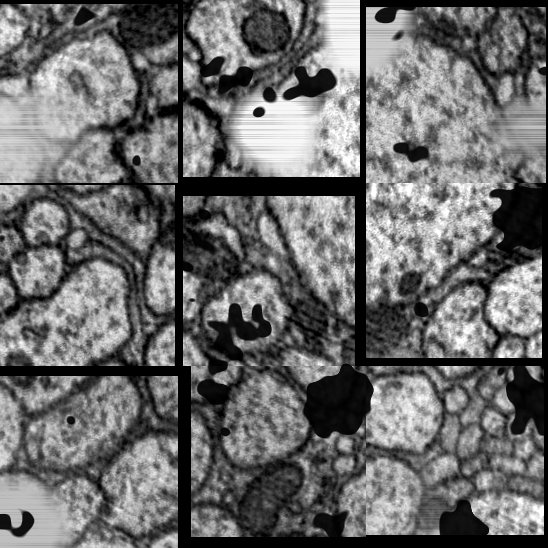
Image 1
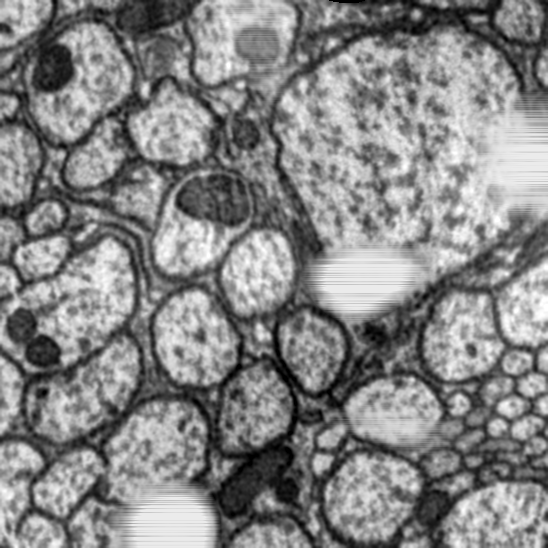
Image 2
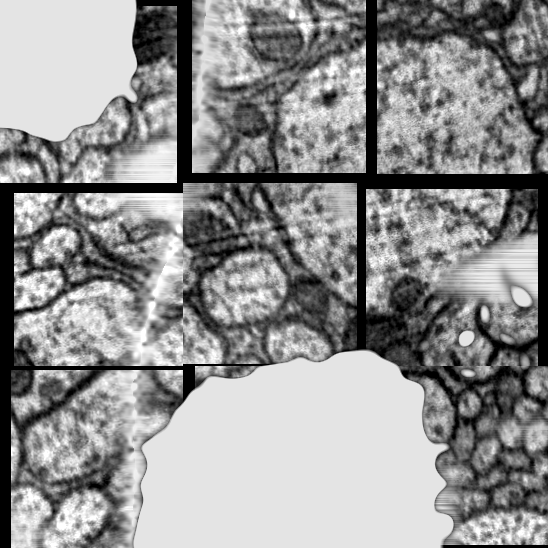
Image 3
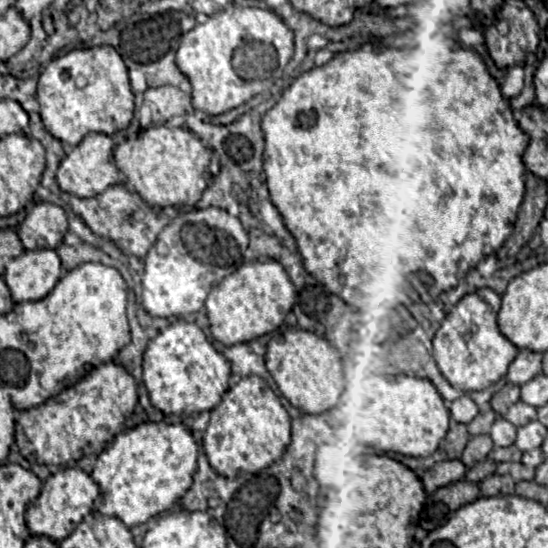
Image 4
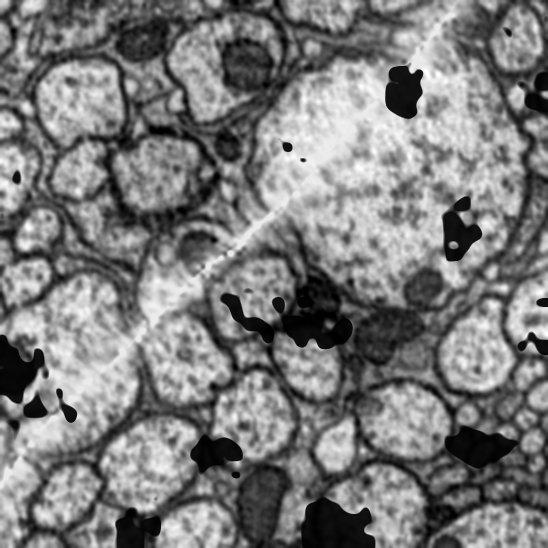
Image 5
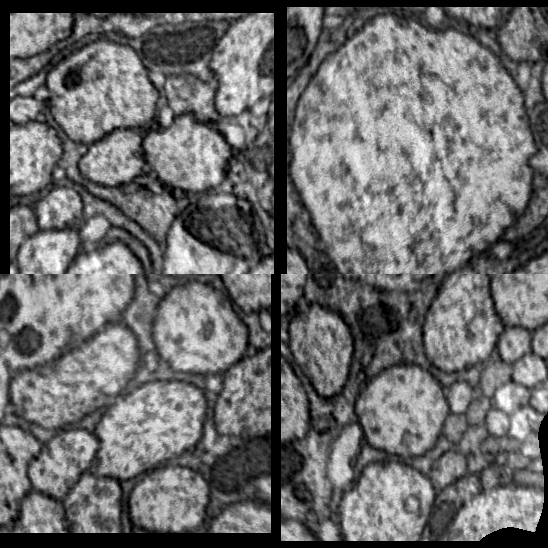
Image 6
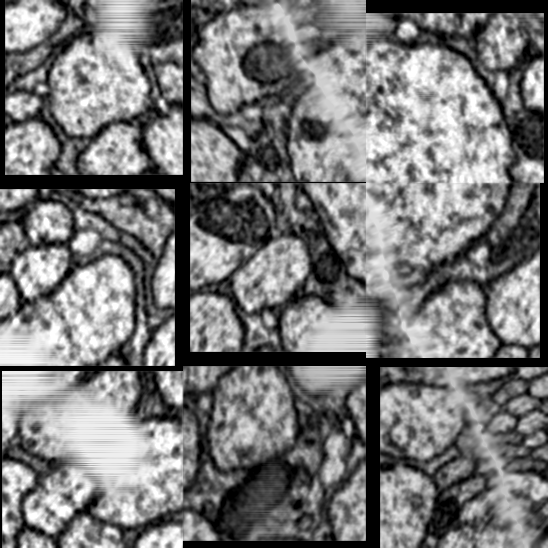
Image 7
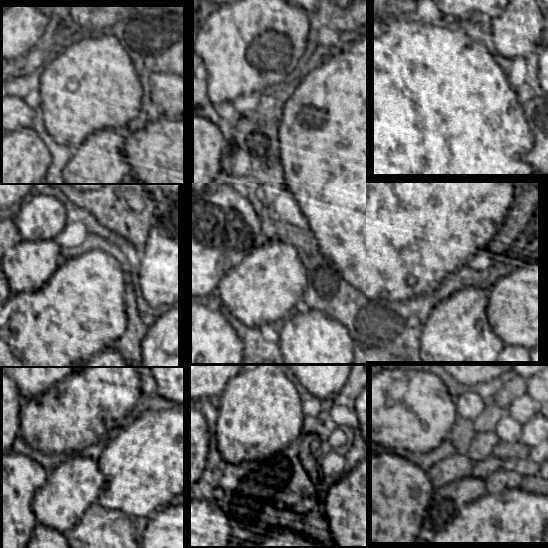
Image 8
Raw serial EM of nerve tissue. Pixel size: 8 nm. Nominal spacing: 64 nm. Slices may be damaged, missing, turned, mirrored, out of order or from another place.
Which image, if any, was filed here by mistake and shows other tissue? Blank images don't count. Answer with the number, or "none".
none

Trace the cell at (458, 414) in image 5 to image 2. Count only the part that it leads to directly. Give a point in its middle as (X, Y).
(459, 404)

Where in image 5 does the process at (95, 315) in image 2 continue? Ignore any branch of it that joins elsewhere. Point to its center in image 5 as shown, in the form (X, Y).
(77, 327)

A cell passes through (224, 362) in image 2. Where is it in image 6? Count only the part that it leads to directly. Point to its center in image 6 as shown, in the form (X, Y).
(201, 333)

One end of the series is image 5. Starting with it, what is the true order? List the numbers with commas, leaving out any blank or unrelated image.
5, 3, 4, 1, 8, 7, 6, 2

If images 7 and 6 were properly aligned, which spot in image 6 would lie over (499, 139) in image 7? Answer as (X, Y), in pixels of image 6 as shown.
(520, 131)

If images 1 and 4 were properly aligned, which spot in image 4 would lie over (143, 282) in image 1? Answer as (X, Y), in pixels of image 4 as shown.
(142, 281)

